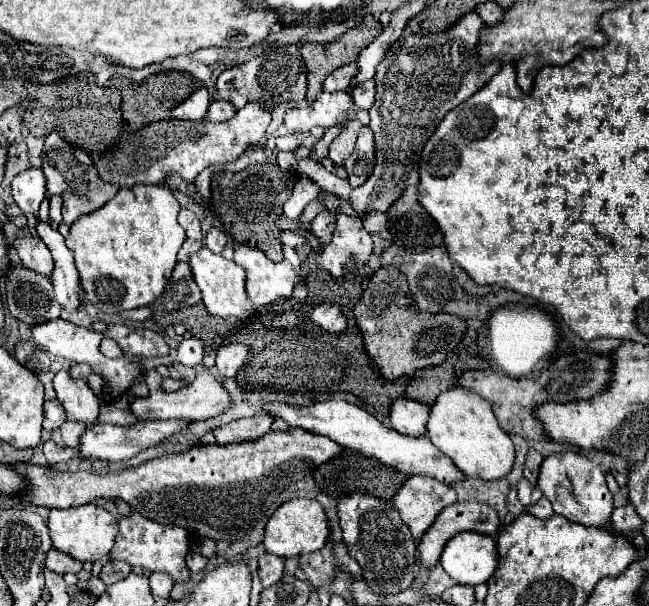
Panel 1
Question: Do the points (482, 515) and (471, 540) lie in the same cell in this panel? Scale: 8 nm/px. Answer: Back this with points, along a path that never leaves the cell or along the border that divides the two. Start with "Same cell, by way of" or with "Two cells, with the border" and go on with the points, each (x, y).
Two cells, with the border (440, 564), (445, 545), (457, 533), (477, 531), (477, 533), (485, 533), (485, 535), (495, 537)

